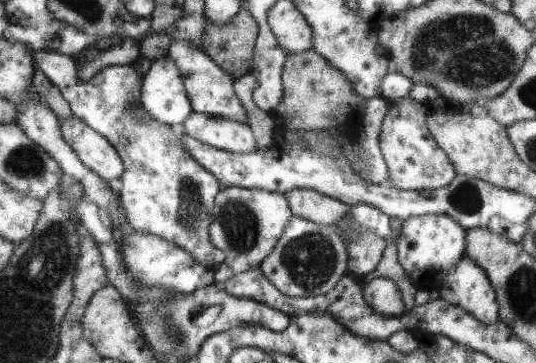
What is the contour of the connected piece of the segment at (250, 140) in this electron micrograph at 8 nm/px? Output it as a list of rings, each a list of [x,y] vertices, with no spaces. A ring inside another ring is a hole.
[[[193,111],[183,125],[189,136],[219,150],[249,154],[258,149],[255,135],[248,123]]]

